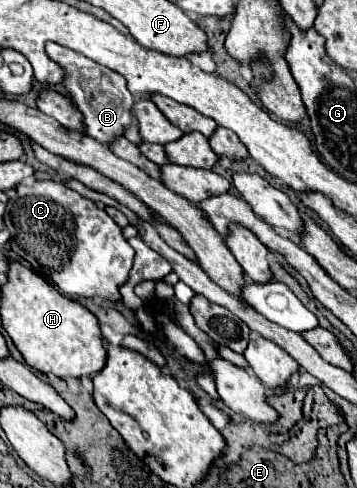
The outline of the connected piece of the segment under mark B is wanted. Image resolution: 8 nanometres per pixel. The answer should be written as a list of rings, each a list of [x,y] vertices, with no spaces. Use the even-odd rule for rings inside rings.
[[[47,42],[45,48],[47,48],[49,58],[65,70],[63,86],[69,92],[77,110],[83,114],[85,132],[105,146],[109,146],[111,142],[121,138],[125,134],[125,130],[131,124],[135,124],[135,118],[133,118],[135,98],[133,98],[133,94],[129,94],[125,78],[121,74],[117,74],[115,70],[109,70],[89,58],[83,58],[83,54],[77,54],[69,48],[63,48],[55,42]]]

